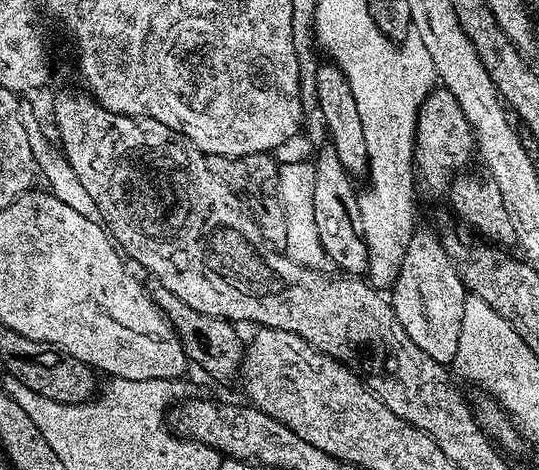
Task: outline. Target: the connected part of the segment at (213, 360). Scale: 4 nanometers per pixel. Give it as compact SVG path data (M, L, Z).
M155 285L152 297L158 310L170 322L170 327L178 334L178 339L186 349L186 357L191 363L194 362L210 378L218 382L230 382L239 377L244 357L244 338L238 335L239 327L233 322L227 322L225 318L217 318L211 314L198 312L184 304L180 296L168 292L168 288Z

